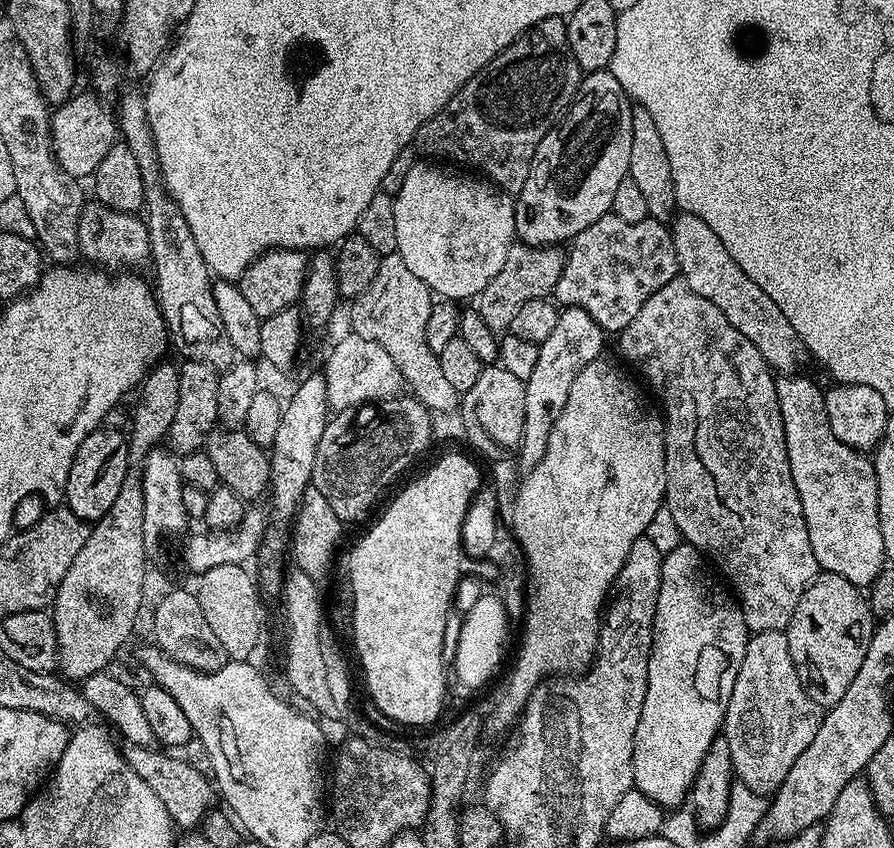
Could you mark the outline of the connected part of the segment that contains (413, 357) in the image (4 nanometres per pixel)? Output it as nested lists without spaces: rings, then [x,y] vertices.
[[[400,255],[381,256],[374,282],[370,282],[370,286],[366,286],[366,290],[351,301],[351,331],[370,342],[378,342],[378,346],[382,346],[382,350],[394,358],[401,381],[407,387],[408,384],[412,387],[411,395],[422,402],[429,412],[455,413],[459,409],[462,394],[450,386],[449,380],[444,377],[439,355],[432,352],[426,342],[426,322],[430,322],[433,303],[432,289],[410,271],[410,266],[402,262]]]

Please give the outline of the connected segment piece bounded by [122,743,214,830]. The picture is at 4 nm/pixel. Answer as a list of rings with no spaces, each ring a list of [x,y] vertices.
[[[125,743],[122,751],[130,770],[134,770],[134,774],[138,774],[138,778],[142,778],[142,782],[146,782],[150,790],[154,790],[154,795],[160,799],[162,806],[166,806],[166,814],[170,814],[172,823],[177,829],[195,829],[213,807],[213,781],[198,770],[194,770],[194,766],[190,766],[179,755],[156,746],[147,748],[130,743]]]

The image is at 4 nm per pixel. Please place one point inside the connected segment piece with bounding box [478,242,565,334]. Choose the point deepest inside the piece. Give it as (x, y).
(528, 274)

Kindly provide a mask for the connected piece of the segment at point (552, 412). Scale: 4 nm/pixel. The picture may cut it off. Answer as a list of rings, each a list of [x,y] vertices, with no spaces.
[[[564,308],[560,313],[550,338],[540,344],[538,363],[535,364],[530,378],[524,381],[526,394],[526,410],[522,422],[522,438],[518,455],[524,463],[523,467],[534,467],[546,454],[546,442],[550,442],[550,430],[554,430],[554,422],[558,422],[558,414],[562,414],[562,406],[566,406],[566,394],[570,394],[570,386],[574,386],[574,378],[590,366],[590,362],[601,359],[606,333],[603,328],[586,314],[581,308]]]

